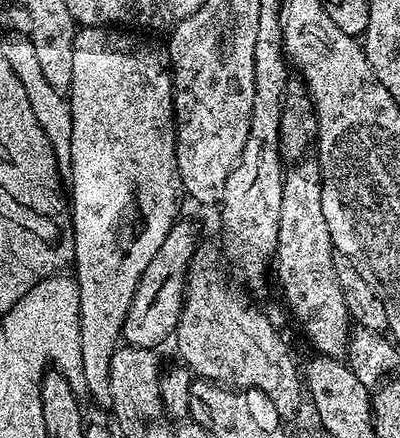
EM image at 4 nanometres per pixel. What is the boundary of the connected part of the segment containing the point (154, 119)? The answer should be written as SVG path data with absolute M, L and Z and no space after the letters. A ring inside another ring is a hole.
M87 25L78 28L75 35L75 43L71 51L71 75L73 76L73 87L71 96L68 98L71 109L71 117L74 119L71 134L71 161L68 167L68 176L73 176L73 189L71 185L71 212L73 214L73 242L75 251L73 259L75 269L81 274L76 274L75 280L79 287L79 303L81 304L81 354L83 355L83 377L85 389L93 396L93 401L99 408L105 411L112 410L111 399L111 359L119 348L122 340L122 329L124 321L128 319L128 308L131 307L132 297L139 286L140 272L133 273L108 273L105 269L89 269L89 249L110 249L117 253L126 245L133 249L133 257L142 266L150 263L155 253L163 246L167 233L171 231L174 222L178 220L177 204L183 201L183 190L181 188L181 176L177 170L177 135L175 132L175 118L173 116L173 75L171 66L161 53L149 41L141 37L132 37L132 32L121 27L106 27L104 25Z

